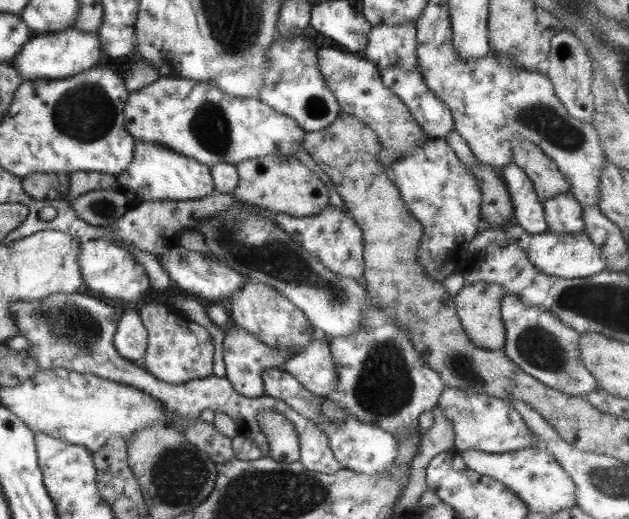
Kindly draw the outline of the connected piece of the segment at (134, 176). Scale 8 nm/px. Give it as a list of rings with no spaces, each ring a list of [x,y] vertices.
[[[134,139],[133,160],[129,164],[129,168],[115,176],[116,191],[119,192],[126,203],[138,204],[145,201],[170,202],[170,201],[185,201],[189,199],[201,199],[215,193],[214,183],[209,173],[209,168],[201,163],[197,163],[193,159],[188,159],[184,155],[171,151],[168,147],[160,143],[152,143],[151,141],[141,141]]]

